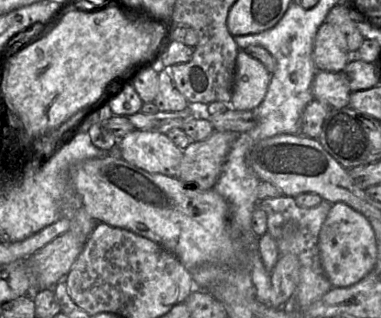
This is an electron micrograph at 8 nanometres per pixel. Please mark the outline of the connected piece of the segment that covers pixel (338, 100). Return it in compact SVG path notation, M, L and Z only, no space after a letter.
M317 71L312 82L315 100L332 108L349 106L351 91L340 73Z

